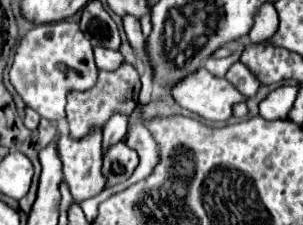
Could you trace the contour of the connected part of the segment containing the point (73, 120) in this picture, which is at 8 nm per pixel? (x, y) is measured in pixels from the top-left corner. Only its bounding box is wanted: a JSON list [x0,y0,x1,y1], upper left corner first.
[66,63,140,139]

